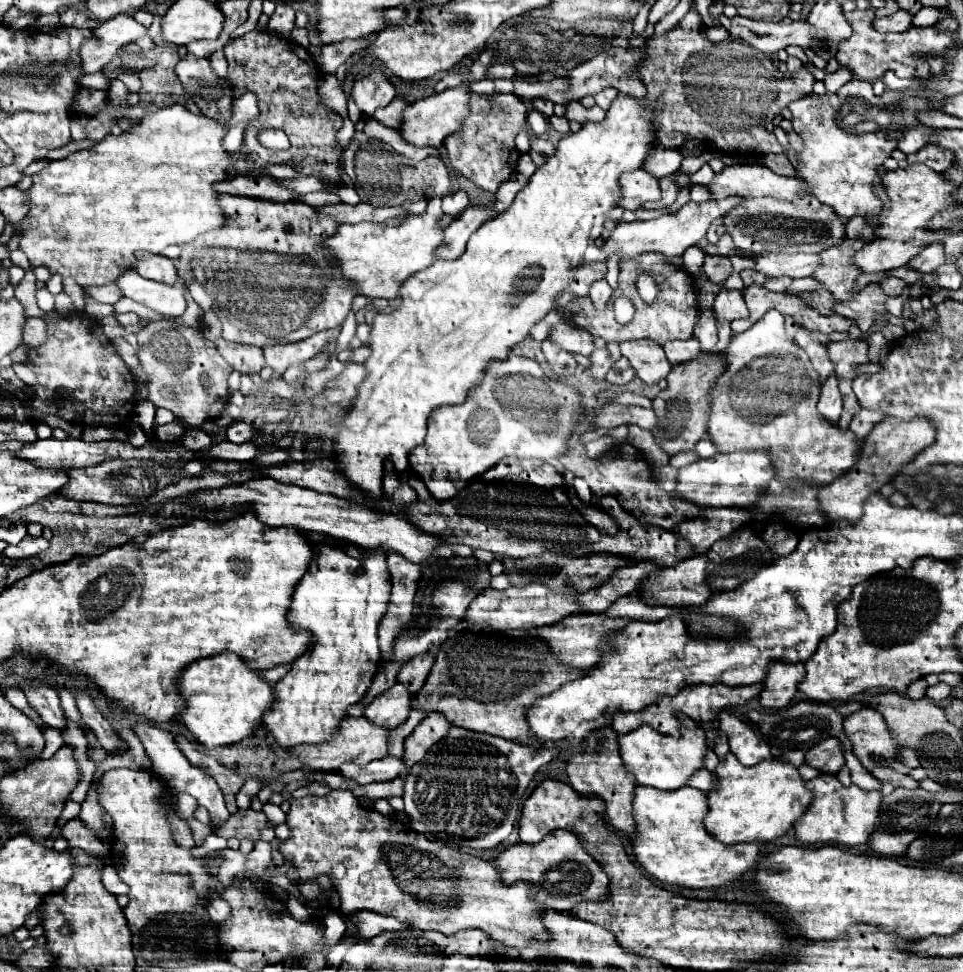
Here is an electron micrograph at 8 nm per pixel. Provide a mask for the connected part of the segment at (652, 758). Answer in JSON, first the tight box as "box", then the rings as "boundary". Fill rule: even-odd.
{"box":[619,717,707,791],"boundary":[[[683,717],[679,731],[681,731],[679,737],[671,737],[671,735],[663,735],[655,731],[649,725],[641,725],[619,737],[621,759],[627,771],[635,775],[637,785],[655,787],[663,791],[675,791],[675,789],[681,789],[697,769],[703,767],[705,753],[707,753],[705,731],[687,717]]]}

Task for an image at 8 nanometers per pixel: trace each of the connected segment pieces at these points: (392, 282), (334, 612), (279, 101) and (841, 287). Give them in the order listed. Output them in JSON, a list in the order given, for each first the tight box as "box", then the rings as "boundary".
[{"box":[323,197,445,299],"boundary":[[[435,197],[427,203],[425,213],[405,215],[387,219],[383,223],[357,223],[357,225],[339,225],[335,235],[329,237],[323,245],[331,249],[331,255],[339,261],[343,275],[357,283],[357,293],[367,297],[395,299],[401,285],[413,273],[423,271],[435,261],[433,251],[441,245],[445,229],[441,227],[443,209],[441,199]]]},{"box":[263,543,389,753],"boundary":[[[321,543],[309,571],[299,581],[289,623],[313,633],[311,647],[293,661],[291,671],[275,685],[277,705],[263,715],[265,731],[275,739],[273,751],[289,753],[299,743],[325,743],[339,731],[347,707],[359,703],[373,681],[381,659],[377,625],[389,603],[389,569],[385,553],[367,549],[367,559],[353,559],[339,547]]]},{"box":[225,31,343,185],"boundary":[[[251,31],[229,41],[225,45],[225,57],[229,61],[227,79],[233,89],[237,89],[235,95],[253,91],[258,98],[260,115],[247,124],[245,131],[251,129],[257,135],[260,129],[283,129],[291,141],[287,151],[273,153],[271,163],[293,163],[299,173],[315,175],[331,185],[337,185],[341,181],[341,149],[335,141],[335,133],[341,129],[343,117],[325,107],[319,99],[321,71],[313,55],[291,39],[277,37],[269,31]]]},{"box":[813,253,863,301],"boundary":[[[821,253],[821,265],[813,273],[817,281],[821,281],[837,301],[847,301],[855,295],[857,277],[863,271],[853,267],[851,259],[837,259],[837,253]]]}]

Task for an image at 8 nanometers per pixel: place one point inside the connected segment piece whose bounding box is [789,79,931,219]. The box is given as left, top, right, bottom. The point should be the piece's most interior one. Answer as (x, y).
(847, 135)

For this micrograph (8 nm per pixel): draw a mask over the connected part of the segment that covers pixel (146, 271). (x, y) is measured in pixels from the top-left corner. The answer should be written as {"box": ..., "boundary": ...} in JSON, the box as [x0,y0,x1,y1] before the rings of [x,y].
{"box":[135,255,179,285],"boundary":[[[145,255],[137,259],[135,271],[145,277],[145,279],[153,279],[153,281],[161,281],[167,285],[175,285],[179,281],[177,269],[173,265],[171,259],[163,257],[163,255]]]}

